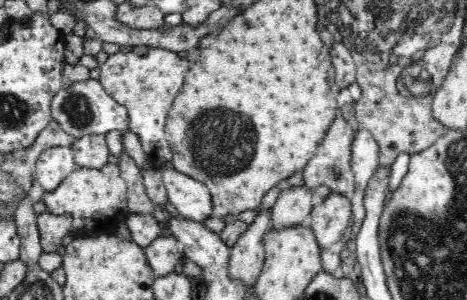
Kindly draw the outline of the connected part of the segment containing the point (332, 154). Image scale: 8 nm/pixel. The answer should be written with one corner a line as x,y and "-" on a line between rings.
345,115
336,117
318,144
312,159
303,167
304,183
310,190
318,187
318,185
326,185
331,192
342,195
350,196
355,191
355,177
351,170
350,161
352,141
356,131
348,122
349,120

